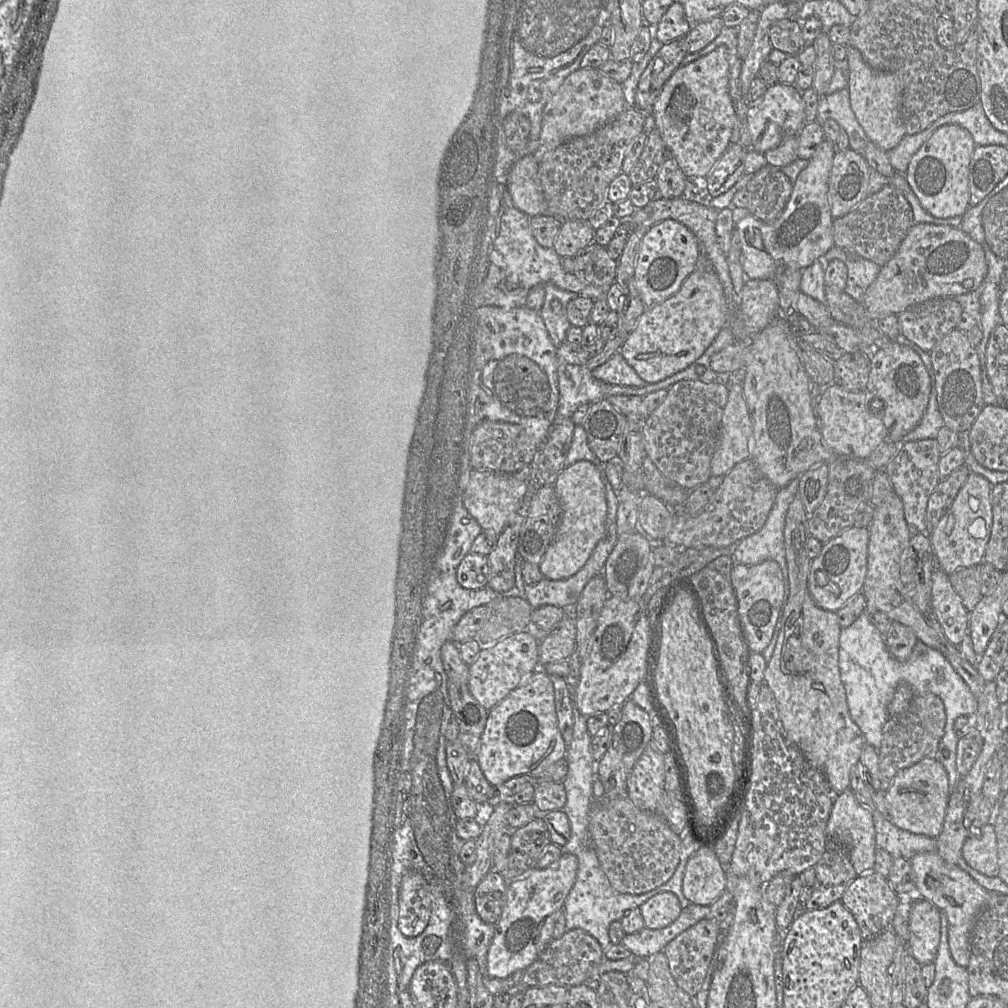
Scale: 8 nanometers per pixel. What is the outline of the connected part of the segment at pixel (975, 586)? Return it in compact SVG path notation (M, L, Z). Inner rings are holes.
M981 564L959 569L949 575L954 590L959 594L969 612L974 610L983 597L981 595L980 575Z

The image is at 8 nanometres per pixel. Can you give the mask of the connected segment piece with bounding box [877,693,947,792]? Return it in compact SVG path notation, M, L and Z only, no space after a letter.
M932 693L914 695L905 712L890 717L883 726L883 738L877 751L879 781L883 791L886 792L892 786L896 775L903 769L927 758L937 758L939 743L945 733L946 720L946 710L942 699Z

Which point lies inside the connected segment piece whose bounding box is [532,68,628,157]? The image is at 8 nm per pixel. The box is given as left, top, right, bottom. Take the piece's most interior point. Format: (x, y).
(587, 99)

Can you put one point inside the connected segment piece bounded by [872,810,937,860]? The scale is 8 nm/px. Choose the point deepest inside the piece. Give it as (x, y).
(898, 843)

